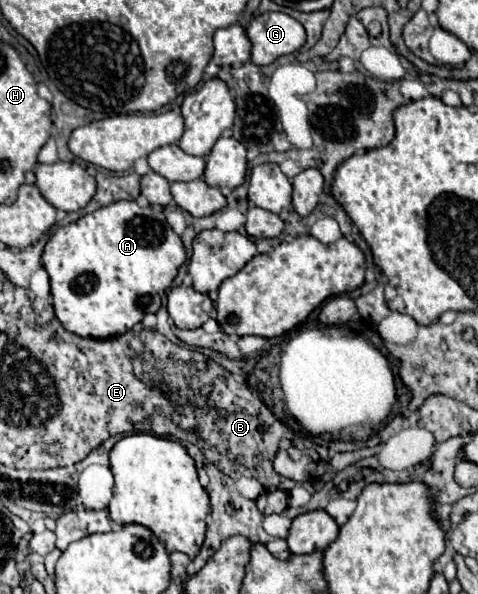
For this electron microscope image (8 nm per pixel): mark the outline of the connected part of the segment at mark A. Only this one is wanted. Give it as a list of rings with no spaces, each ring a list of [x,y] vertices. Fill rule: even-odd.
[[[116,201],[84,215],[76,223],[58,227],[48,239],[42,255],[44,269],[48,271],[52,283],[56,317],[68,331],[94,339],[122,335],[140,323],[146,313],[156,313],[160,309],[162,295],[174,281],[184,261],[184,243],[168,225],[162,207],[140,207],[136,201]]]

